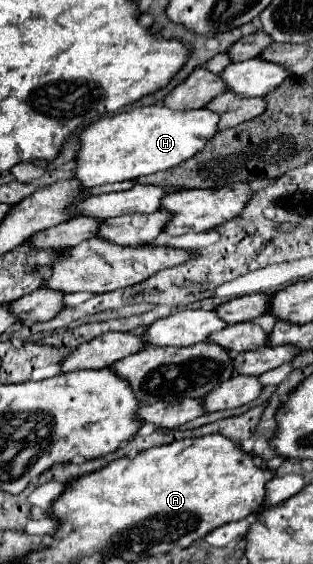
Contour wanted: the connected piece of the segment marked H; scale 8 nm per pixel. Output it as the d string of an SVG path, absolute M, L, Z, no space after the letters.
M162 104L132 108L114 116L100 118L80 132L80 150L76 154L74 178L84 188L134 180L138 176L168 170L196 152L218 132L220 114L206 108L200 110L170 110Z

